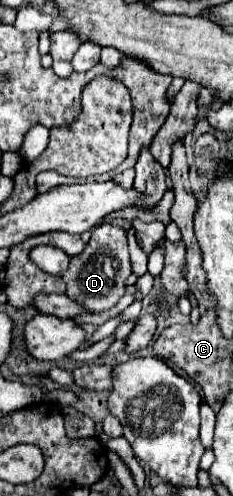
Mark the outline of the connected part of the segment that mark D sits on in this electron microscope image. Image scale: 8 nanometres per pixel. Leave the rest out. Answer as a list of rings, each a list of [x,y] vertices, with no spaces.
[[[100,226],[92,234],[84,252],[70,260],[68,272],[64,272],[66,294],[76,302],[84,304],[90,312],[100,312],[112,308],[124,296],[126,278],[130,274],[132,274],[132,264],[130,264],[126,230],[122,226]]]

